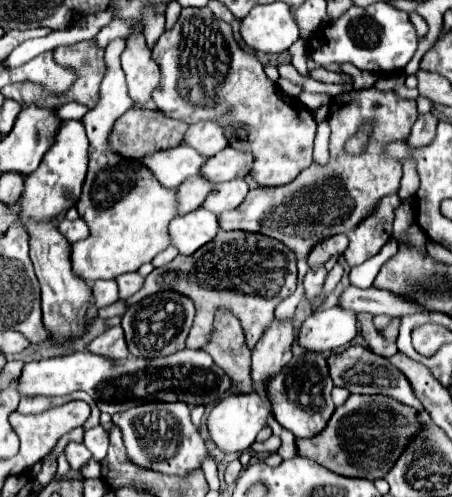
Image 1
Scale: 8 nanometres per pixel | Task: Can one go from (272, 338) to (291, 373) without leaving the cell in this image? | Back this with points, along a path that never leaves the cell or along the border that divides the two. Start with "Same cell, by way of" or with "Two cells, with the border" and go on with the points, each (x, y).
Two cells, with the border (265, 395), (265, 381), (268, 381), (269, 377), (280, 373), (293, 356)

